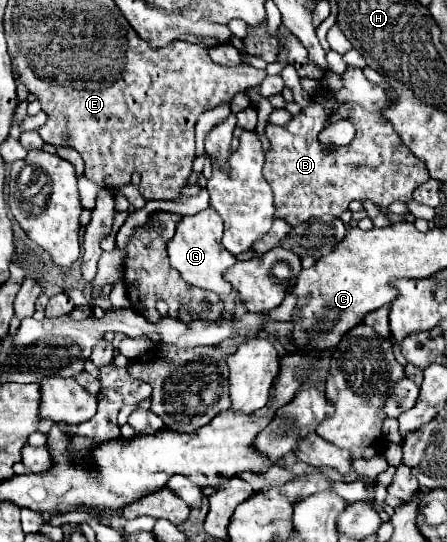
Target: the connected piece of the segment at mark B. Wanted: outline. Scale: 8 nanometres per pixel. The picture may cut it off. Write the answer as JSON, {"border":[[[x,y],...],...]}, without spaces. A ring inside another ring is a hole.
{"border":[[[347,67],[343,81],[343,89],[335,93],[335,107],[339,103],[349,105],[349,121],[355,125],[357,135],[339,151],[329,153],[321,149],[317,135],[325,127],[331,109],[319,103],[303,107],[301,113],[283,127],[265,127],[271,149],[265,153],[263,175],[275,195],[275,215],[293,227],[325,213],[339,217],[353,199],[369,199],[377,207],[389,207],[393,201],[407,203],[413,189],[429,179],[427,165],[401,143],[393,125],[381,115],[381,107],[385,107],[385,91],[377,83],[367,81],[357,67]]]}

